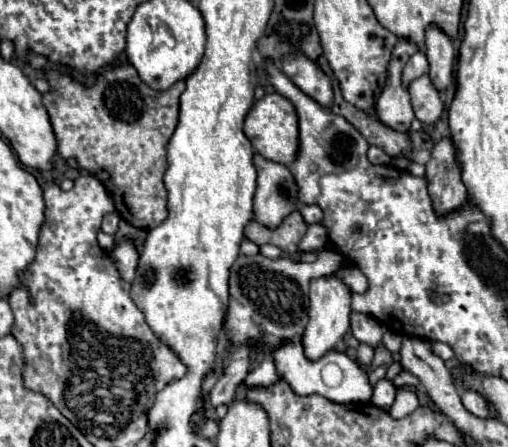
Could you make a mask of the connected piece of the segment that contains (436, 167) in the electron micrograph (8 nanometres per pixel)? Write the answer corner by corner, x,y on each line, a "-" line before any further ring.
440,139
434,145
432,157
426,163
426,181
438,215
444,215
466,203
468,189
462,183
458,149
452,139

